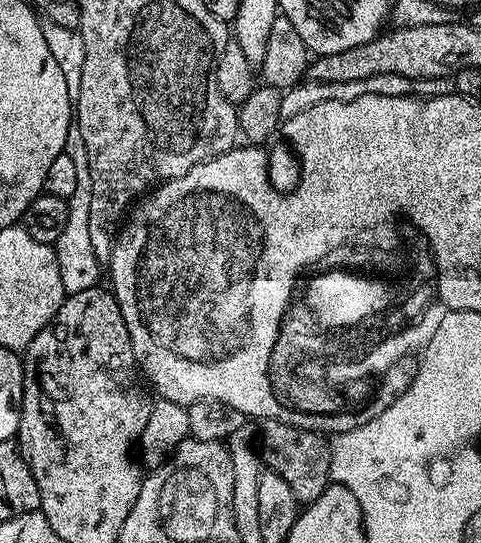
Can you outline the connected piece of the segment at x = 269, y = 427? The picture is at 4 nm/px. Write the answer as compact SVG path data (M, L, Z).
M279 420L265 421L261 428L261 463L269 471L280 474L280 478L284 478L284 482L288 482L292 494L296 494L299 505L305 506L316 498L320 498L320 494L324 494L326 487L332 483L330 478L330 444L327 437L323 433L297 428Z

